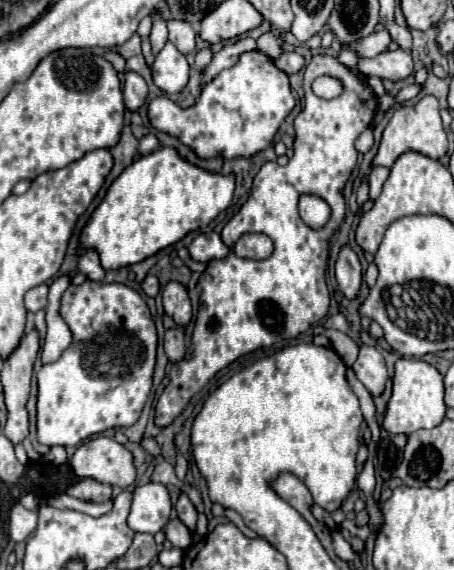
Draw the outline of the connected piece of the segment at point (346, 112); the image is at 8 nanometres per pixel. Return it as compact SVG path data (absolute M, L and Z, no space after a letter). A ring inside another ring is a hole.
M331 55L313 57L305 69L303 91L305 105L293 121L293 157L285 167L279 167L277 163L265 163L259 169L253 179L249 199L221 231L225 245L235 245L243 233L269 235L275 243L275 251L265 261L241 259L235 253L229 253L225 259L207 263L207 269L199 277L201 303L207 313L197 313L195 317L193 359L171 365L171 381L155 407L155 425L159 427L173 423L173 419L187 407L189 399L225 365L255 349L271 347L279 339L297 337L329 313L331 297L325 283L329 239L345 217L345 199L341 191L359 157L353 141L369 127L377 111L377 97L359 73L343 67L339 59ZM319 75L341 79L345 85L343 95L335 99L317 97L311 91L311 83ZM301 193L315 193L331 205L333 215L323 229L315 231L301 221L297 211Z

